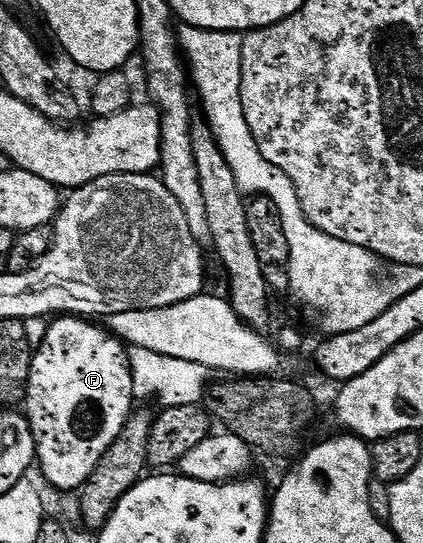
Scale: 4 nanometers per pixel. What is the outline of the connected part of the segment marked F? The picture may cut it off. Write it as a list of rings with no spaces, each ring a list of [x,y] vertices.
[[[63,314],[52,319],[48,323],[42,344],[34,349],[31,357],[25,415],[35,439],[37,468],[63,494],[82,489],[84,482],[93,474],[97,462],[101,462],[105,450],[109,450],[109,446],[113,446],[113,442],[121,434],[136,403],[127,348],[110,330],[103,326],[98,328],[95,324],[98,323],[74,314]]]

